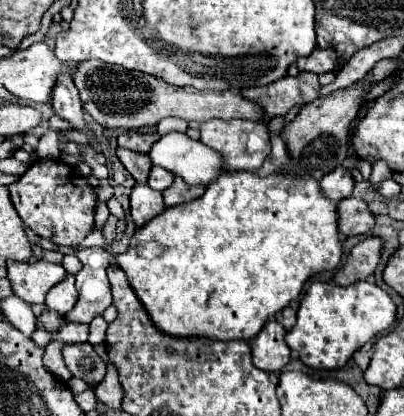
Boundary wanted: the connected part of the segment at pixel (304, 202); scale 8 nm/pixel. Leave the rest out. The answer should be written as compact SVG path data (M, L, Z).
M249 171L221 173L205 193L185 205L167 207L131 237L127 253L117 255L133 291L153 323L169 335L205 335L211 339L253 339L265 321L295 301L305 281L339 265L343 241L339 237L337 203L325 199L317 179L287 173L259 177Z

